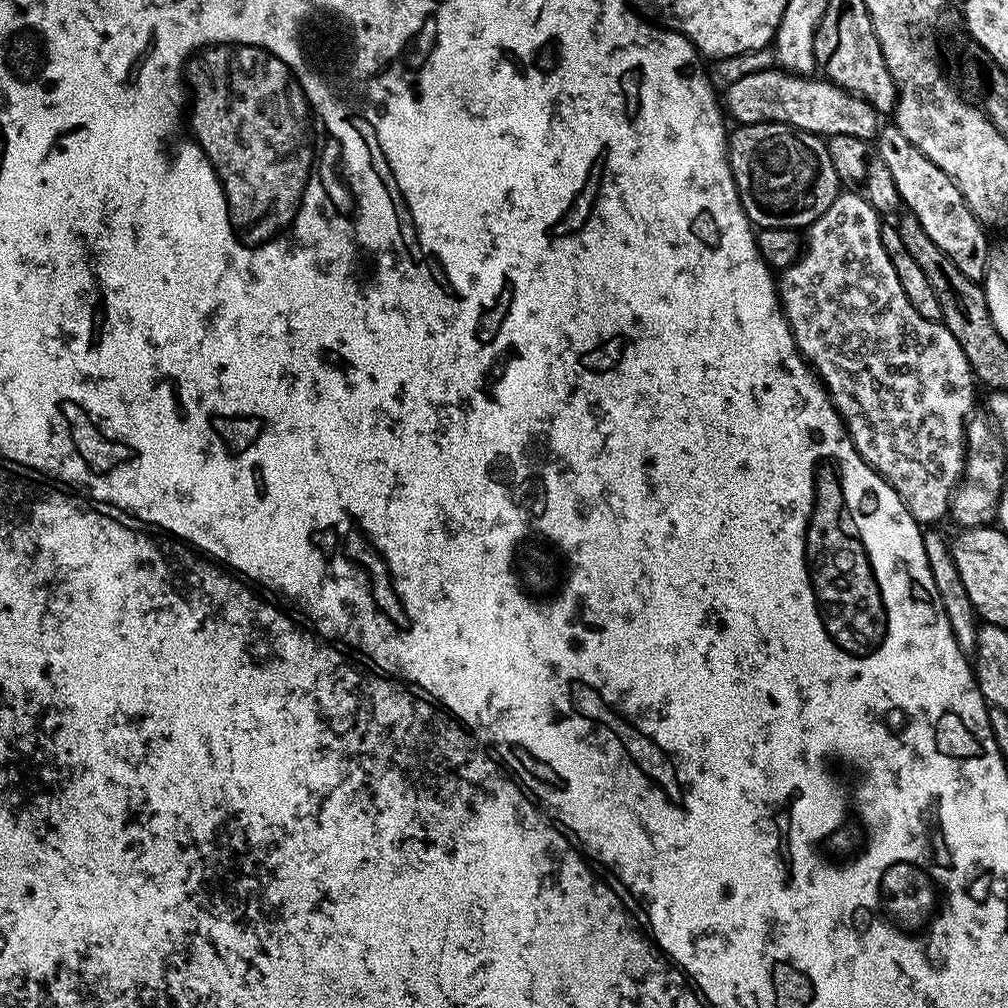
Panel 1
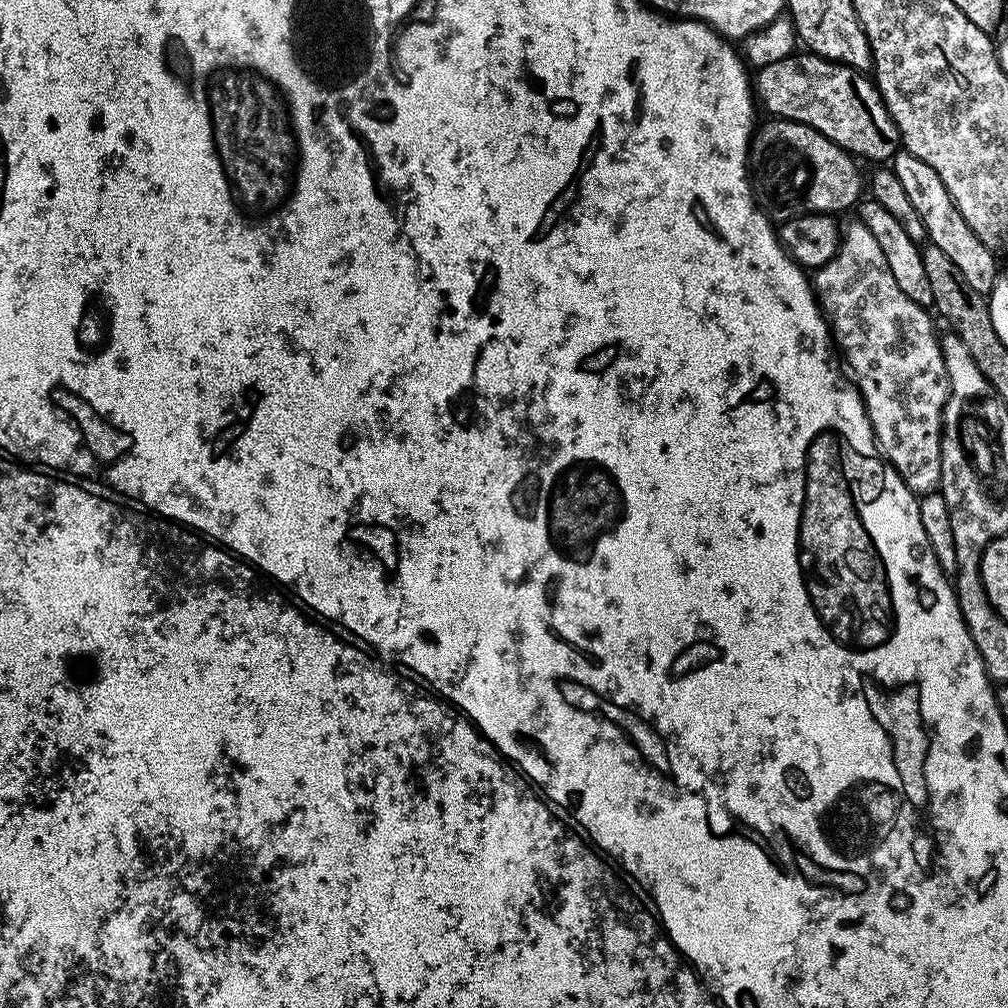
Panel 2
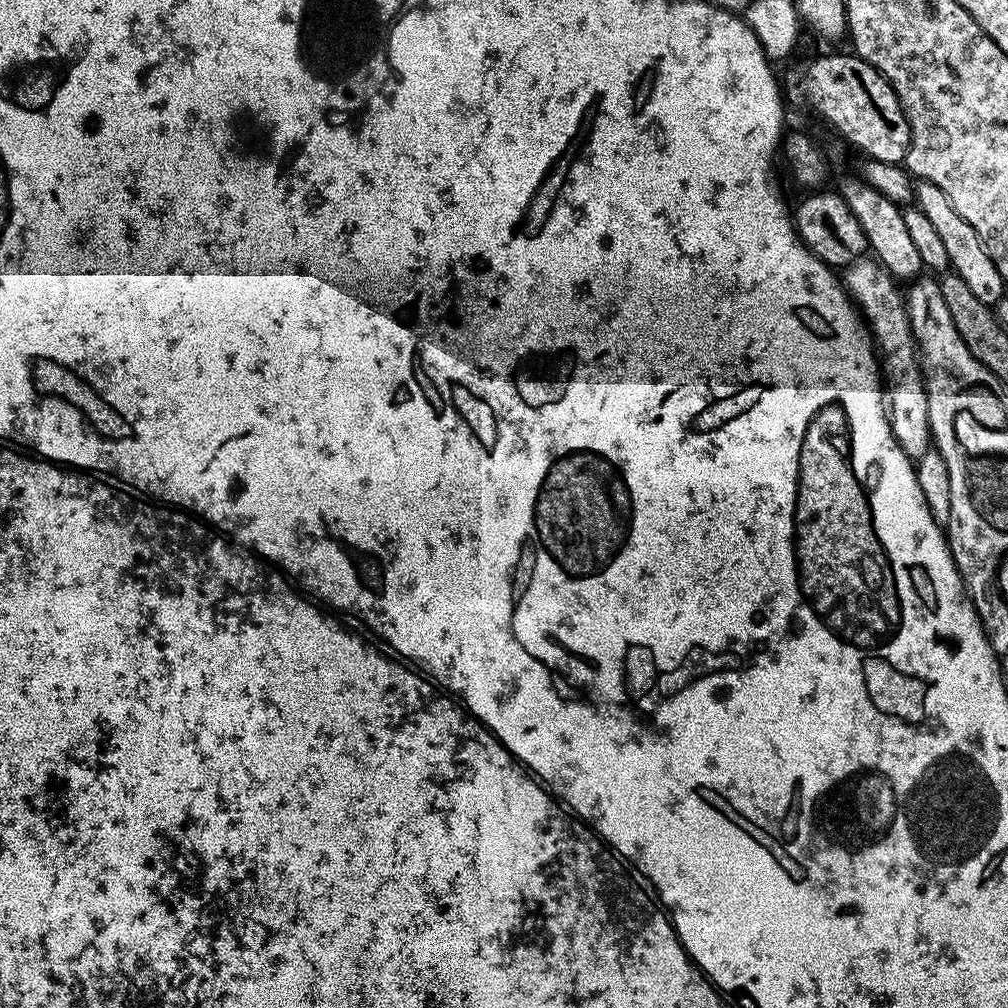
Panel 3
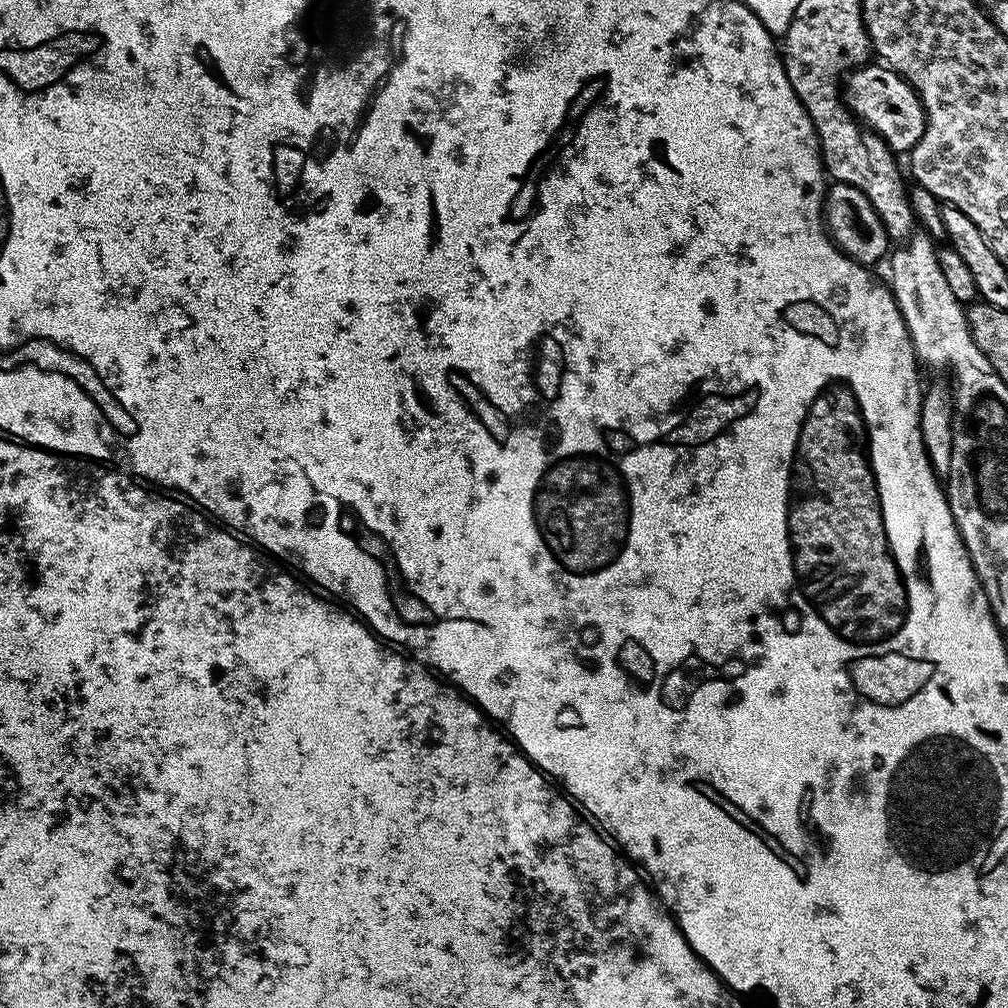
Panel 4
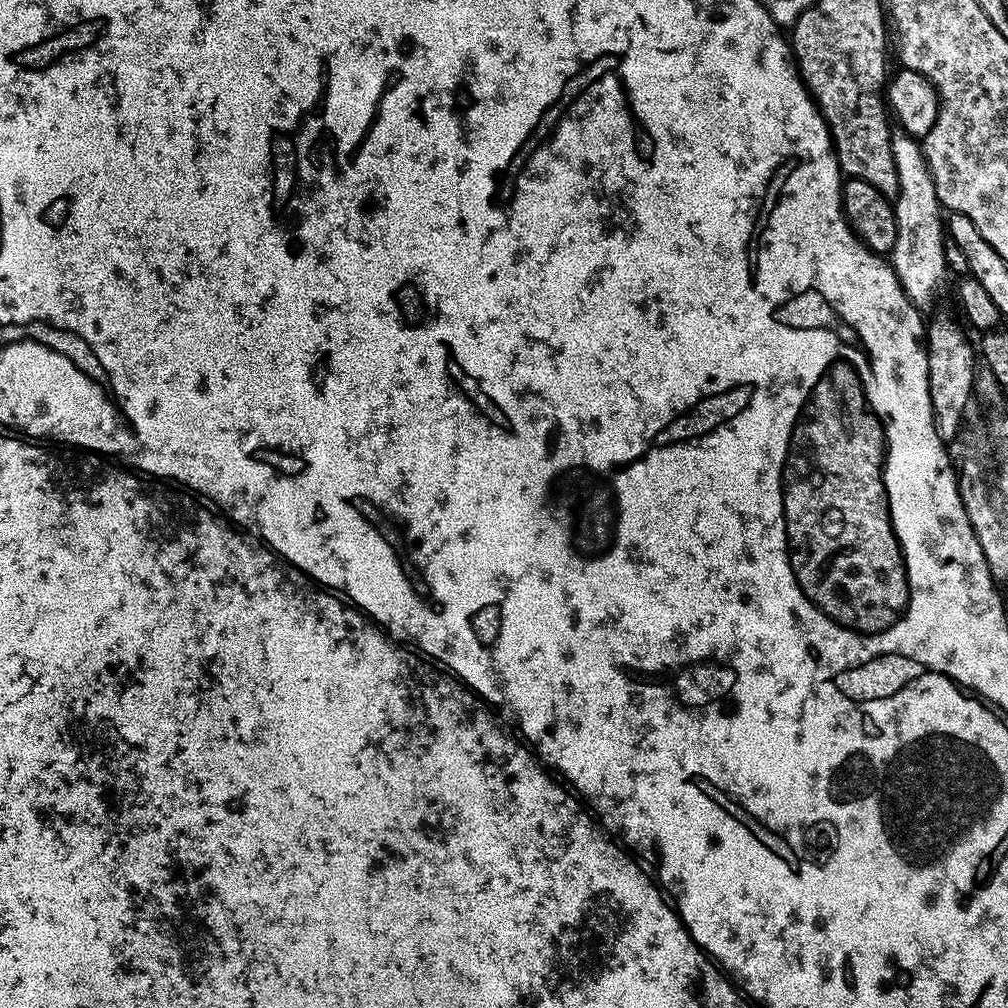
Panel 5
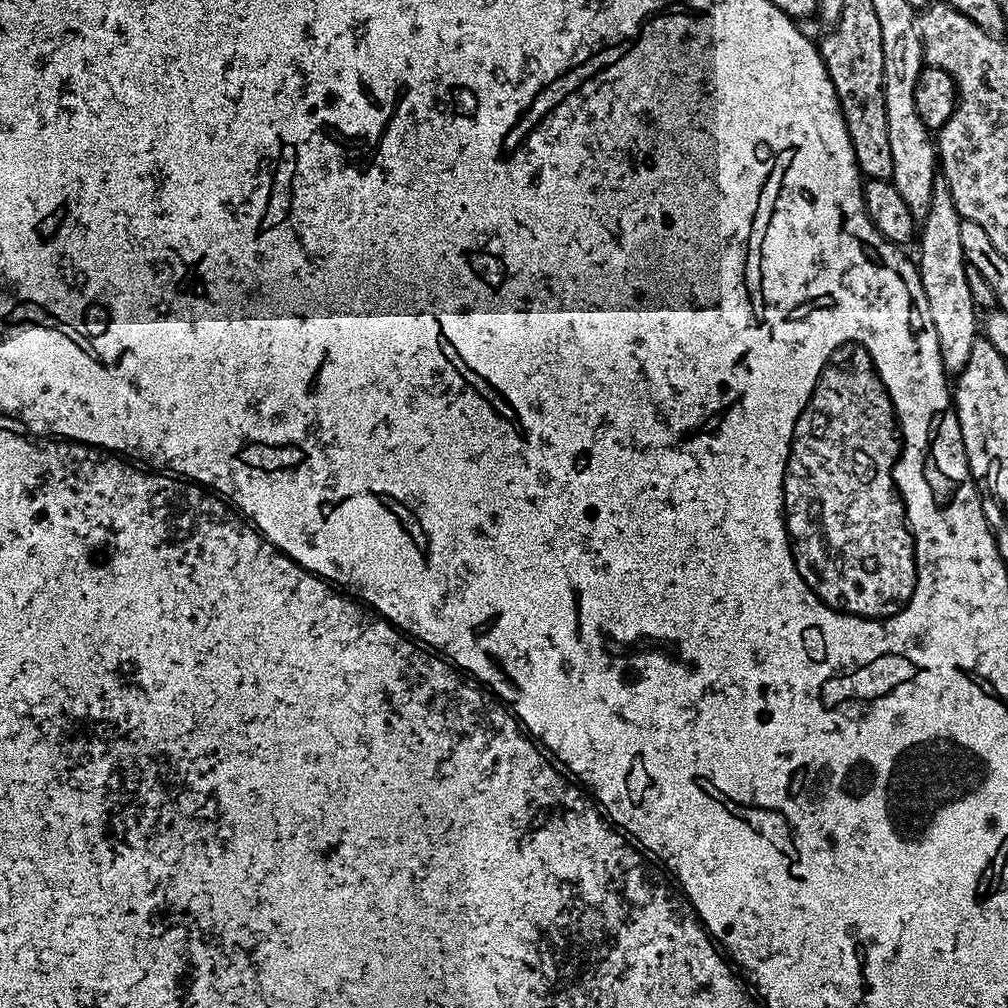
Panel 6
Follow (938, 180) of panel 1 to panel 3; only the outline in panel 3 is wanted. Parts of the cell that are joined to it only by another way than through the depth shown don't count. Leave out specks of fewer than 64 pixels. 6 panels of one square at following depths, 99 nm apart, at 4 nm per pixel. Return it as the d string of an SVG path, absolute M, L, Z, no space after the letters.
M921 180L915 185L914 204L922 210L922 214L926 214L926 219L933 224L942 243L946 245L948 263L955 276L962 278L962 282L966 282L966 286L981 302L990 306L999 305L1006 296L1006 281L1002 274L998 274L998 266L994 266L990 254L986 254L984 243L978 238L974 226L970 226L970 222L966 222L966 218L954 210L950 198L946 198L945 192L939 186L934 186L934 182Z

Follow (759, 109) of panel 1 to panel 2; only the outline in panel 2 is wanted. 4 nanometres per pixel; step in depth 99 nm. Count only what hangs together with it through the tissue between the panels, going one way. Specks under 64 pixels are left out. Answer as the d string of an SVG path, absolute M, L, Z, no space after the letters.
M807 50L797 51L791 56L782 58L779 62L770 62L770 66L762 66L754 76L754 96L759 107L768 111L772 118L793 120L799 124L808 124L818 130L830 142L852 153L853 157L865 156L872 162L888 162L897 152L901 151L900 131L894 118L888 112L884 99L880 96L875 83L868 80L863 71L848 68L844 64L835 64L821 56L814 56Z

